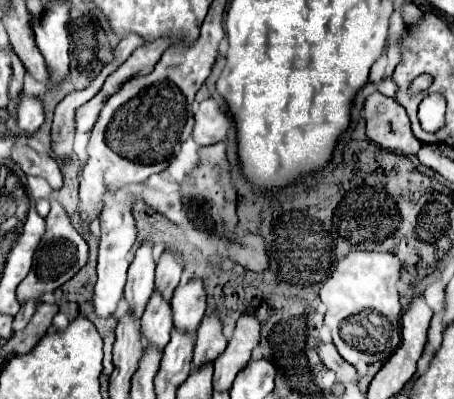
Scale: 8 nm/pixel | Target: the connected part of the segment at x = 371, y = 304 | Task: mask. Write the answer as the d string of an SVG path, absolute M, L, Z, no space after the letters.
M354 251L344 257L332 277L320 289L320 299L328 307L324 323L332 331L338 353L348 361L384 363L400 345L402 303L396 289L402 263L394 253Z

